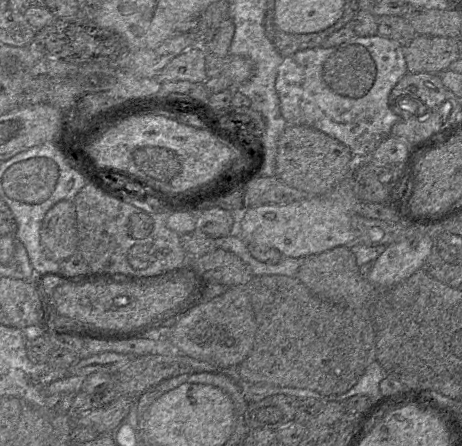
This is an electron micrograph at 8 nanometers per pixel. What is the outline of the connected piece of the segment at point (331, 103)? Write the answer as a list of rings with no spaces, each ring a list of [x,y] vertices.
[[[378,34],[365,37],[356,36],[355,38],[352,38],[334,47],[316,47],[300,50],[284,58],[278,68],[278,76],[276,79],[275,87],[279,95],[281,114],[287,121],[288,125],[307,125],[314,127],[319,131],[322,131],[327,135],[336,138],[347,147],[349,147],[353,156],[355,157],[355,160],[362,160],[368,159],[368,157],[375,150],[378,144],[386,137],[391,135],[391,128],[393,124],[398,120],[398,116],[395,115],[389,108],[388,97],[391,90],[400,80],[400,78],[402,78],[406,73],[408,73],[408,71],[406,67],[403,47],[401,47],[397,42]]]

